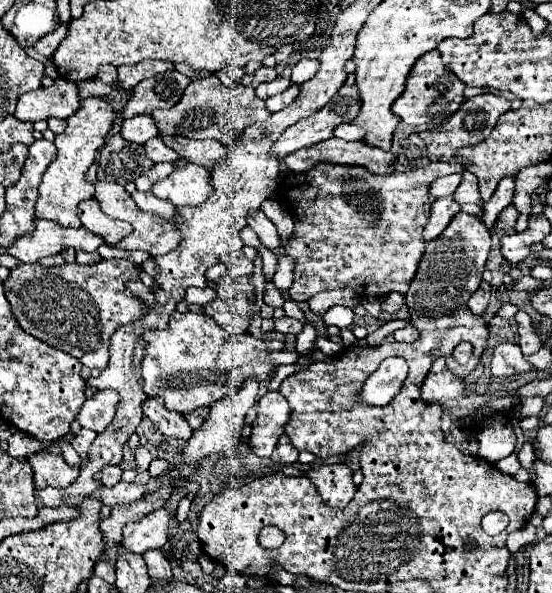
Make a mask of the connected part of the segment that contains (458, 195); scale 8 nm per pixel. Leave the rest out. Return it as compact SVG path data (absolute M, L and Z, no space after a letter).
M463 172L463 182L455 190L455 200L459 200L459 204L469 204L469 202L481 204L479 188L477 188L477 176L475 174Z

